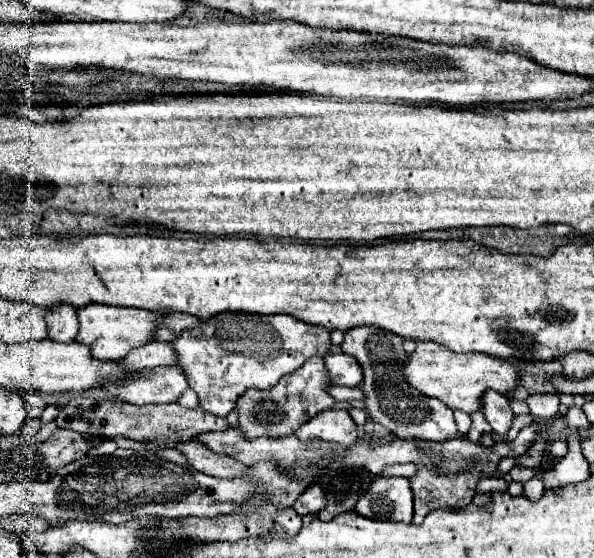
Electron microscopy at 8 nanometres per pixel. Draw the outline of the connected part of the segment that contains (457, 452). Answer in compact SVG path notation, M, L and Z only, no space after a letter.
M535 421L527 427L521 429L521 433L517 435L515 441L511 443L497 443L493 447L483 447L479 443L471 443L469 439L451 439L445 443L429 443L429 441L417 441L419 447L425 447L425 451L429 451L429 455L433 455L435 459L441 459L441 471L445 473L457 473L455 477L451 475L437 475L437 471L429 471L427 467L419 465L419 471L409 479L411 487L413 487L413 497L415 497L415 517L413 523L423 523L423 517L435 509L465 509L473 495L475 495L475 485L481 477L493 477L497 473L497 463L503 457L521 457L529 451L529 447L537 441L539 435L551 435L551 431Z

